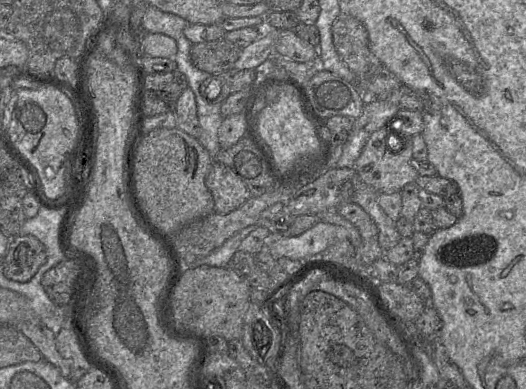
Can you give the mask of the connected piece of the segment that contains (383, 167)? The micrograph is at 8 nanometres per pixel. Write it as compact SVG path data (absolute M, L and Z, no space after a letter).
M387 126L372 133L353 167L363 182L378 194L401 192L406 185L415 183L419 176L419 173L411 164L413 154L410 137L399 135L401 137L400 149L391 151L387 146L387 138L392 133Z

